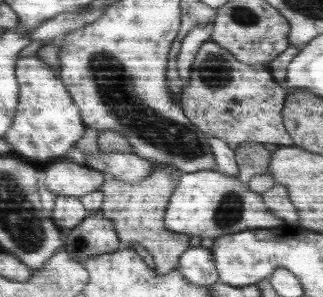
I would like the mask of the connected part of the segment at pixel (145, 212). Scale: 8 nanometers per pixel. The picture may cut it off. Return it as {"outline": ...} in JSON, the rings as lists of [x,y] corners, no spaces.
{"outline":[[[153,163],[153,173],[139,183],[125,183],[119,178],[107,177],[99,189],[103,195],[101,213],[114,224],[121,247],[140,251],[160,275],[174,271],[189,247],[189,235],[174,233],[165,227],[166,208],[175,189],[178,189],[180,177],[182,173],[175,167]]]}

